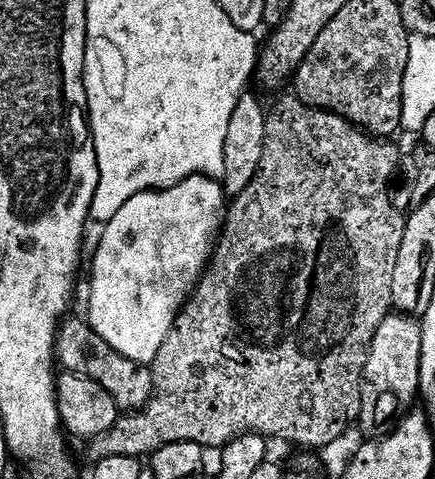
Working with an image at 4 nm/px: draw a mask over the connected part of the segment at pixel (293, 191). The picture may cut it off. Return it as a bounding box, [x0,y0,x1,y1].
[87,94,406,461]

